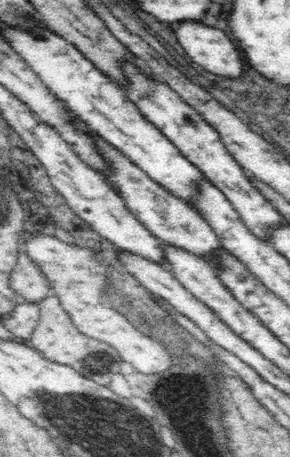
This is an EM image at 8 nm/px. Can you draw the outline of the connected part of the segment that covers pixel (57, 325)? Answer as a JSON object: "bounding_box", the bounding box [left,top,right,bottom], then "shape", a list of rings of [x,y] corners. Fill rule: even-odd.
{"bounding_box":[26,297,123,385],"shape":[[[46,297],[38,302],[40,309],[40,320],[32,332],[32,336],[26,342],[29,346],[42,353],[44,357],[52,362],[68,365],[75,368],[80,375],[101,385],[108,385],[111,378],[118,371],[118,364],[123,362],[122,356],[114,347],[90,338],[81,333],[70,319],[70,315],[60,305],[58,297]]]}

